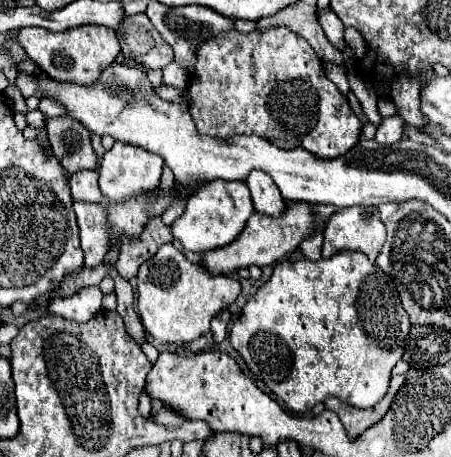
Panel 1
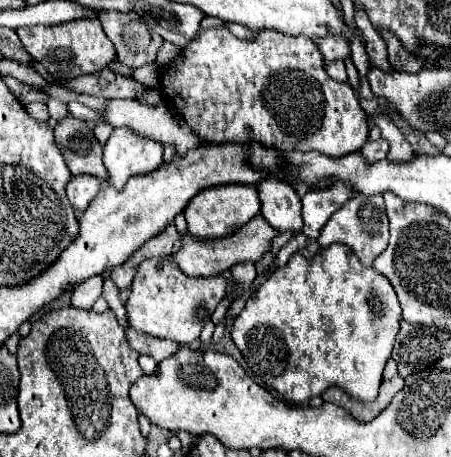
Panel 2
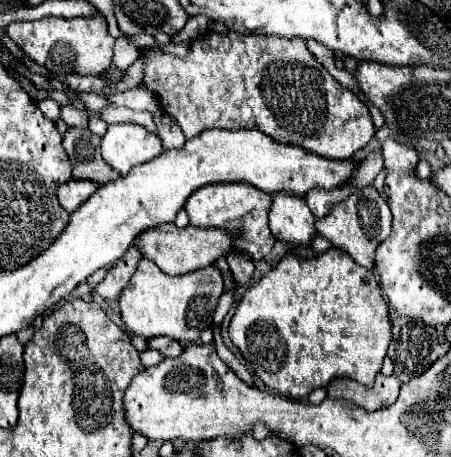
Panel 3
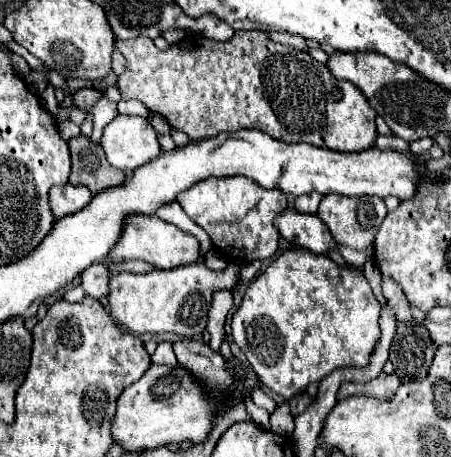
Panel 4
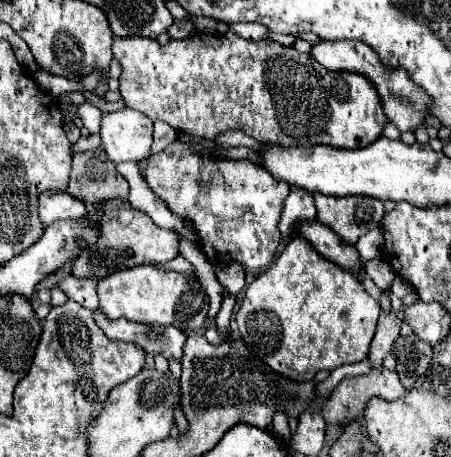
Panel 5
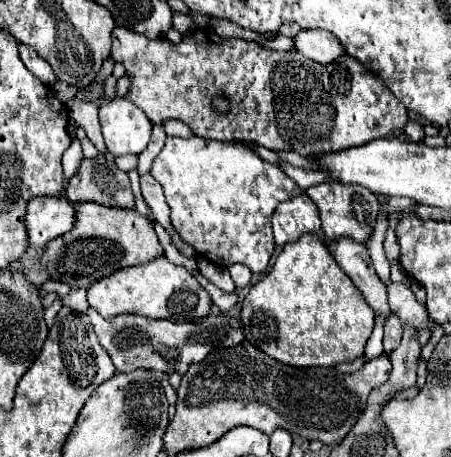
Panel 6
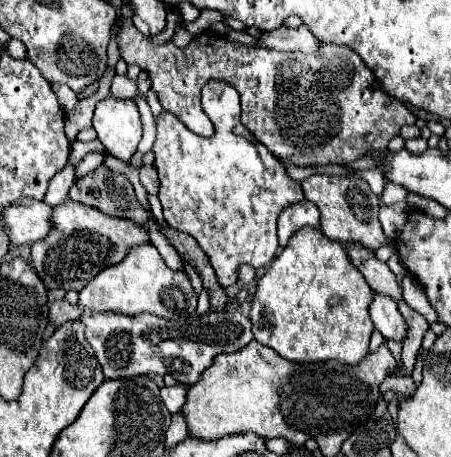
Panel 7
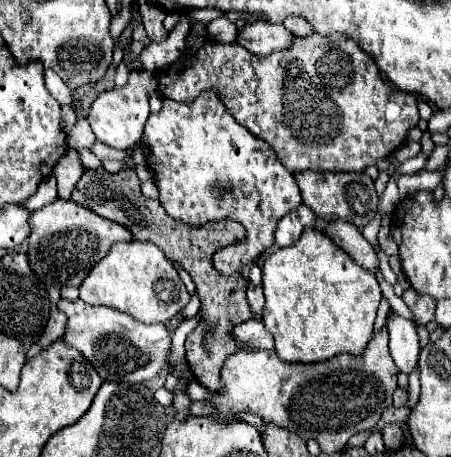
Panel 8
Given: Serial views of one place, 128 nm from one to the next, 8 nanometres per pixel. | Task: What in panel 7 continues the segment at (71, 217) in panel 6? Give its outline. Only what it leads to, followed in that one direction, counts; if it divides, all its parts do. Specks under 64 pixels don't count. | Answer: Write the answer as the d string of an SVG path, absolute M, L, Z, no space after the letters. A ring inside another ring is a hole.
M24 198L12 204L4 214L4 224L8 224L8 236L14 246L34 244L48 236L52 228L52 208L44 200Z

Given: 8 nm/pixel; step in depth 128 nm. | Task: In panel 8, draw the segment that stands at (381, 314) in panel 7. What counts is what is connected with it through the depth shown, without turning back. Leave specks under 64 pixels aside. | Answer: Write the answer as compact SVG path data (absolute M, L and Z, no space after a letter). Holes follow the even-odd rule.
M388 314L386 318L386 330L390 336L390 354L402 372L410 372L418 364L420 344L418 344L418 332L412 320L402 318L400 314Z

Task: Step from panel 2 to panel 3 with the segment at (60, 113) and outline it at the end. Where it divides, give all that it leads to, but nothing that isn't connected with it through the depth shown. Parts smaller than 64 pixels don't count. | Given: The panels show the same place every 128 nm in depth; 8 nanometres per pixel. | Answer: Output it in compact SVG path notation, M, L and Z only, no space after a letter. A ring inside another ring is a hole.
M62 106L60 108L60 118L68 124L68 126L78 126L78 128L86 128L86 124L88 124L88 112L80 112L80 110L76 110L74 106Z

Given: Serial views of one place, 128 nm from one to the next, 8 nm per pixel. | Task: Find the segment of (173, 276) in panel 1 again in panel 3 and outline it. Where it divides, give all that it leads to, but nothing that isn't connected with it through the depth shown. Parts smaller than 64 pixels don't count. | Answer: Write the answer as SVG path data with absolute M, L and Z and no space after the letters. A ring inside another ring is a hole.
M142 258L132 280L120 296L122 322L132 334L144 338L168 336L182 344L198 342L200 332L212 326L216 302L222 292L222 272L216 266L208 266L182 276L166 276L152 260Z

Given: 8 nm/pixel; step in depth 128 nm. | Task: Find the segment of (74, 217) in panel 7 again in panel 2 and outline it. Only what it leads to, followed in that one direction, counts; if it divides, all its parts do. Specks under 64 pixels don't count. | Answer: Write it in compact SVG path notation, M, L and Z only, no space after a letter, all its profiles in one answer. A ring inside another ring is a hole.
M262 214L254 216L240 232L234 232L234 236L226 236L224 240L192 240L192 236L184 234L182 236L182 250L178 254L172 254L176 264L182 268L184 274L188 276L216 276L228 272L234 264L240 262L258 262L262 260L270 250L272 250L272 240L280 232L274 230Z

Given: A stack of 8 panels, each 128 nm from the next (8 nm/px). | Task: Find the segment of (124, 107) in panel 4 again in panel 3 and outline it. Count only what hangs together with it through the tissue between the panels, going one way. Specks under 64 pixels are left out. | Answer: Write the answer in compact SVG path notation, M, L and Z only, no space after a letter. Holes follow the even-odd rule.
M142 86L130 88L126 92L110 94L108 100L110 100L110 106L126 106L126 108L144 110L144 112L150 112L150 114L158 114L162 110L158 98L150 90L146 90Z

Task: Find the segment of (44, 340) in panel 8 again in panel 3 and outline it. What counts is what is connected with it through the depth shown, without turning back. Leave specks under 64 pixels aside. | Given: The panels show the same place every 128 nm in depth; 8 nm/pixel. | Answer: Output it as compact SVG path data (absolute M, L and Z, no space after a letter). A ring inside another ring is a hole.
M138 246L130 248L130 250L124 254L124 260L120 260L112 270L108 270L104 282L96 286L94 294L102 296L104 300L116 300L116 298L122 294L122 290L126 288L126 284L130 282L134 270L136 270L136 266L138 266L138 260L142 260L142 258L144 258L144 256L142 256L142 252L140 252Z

